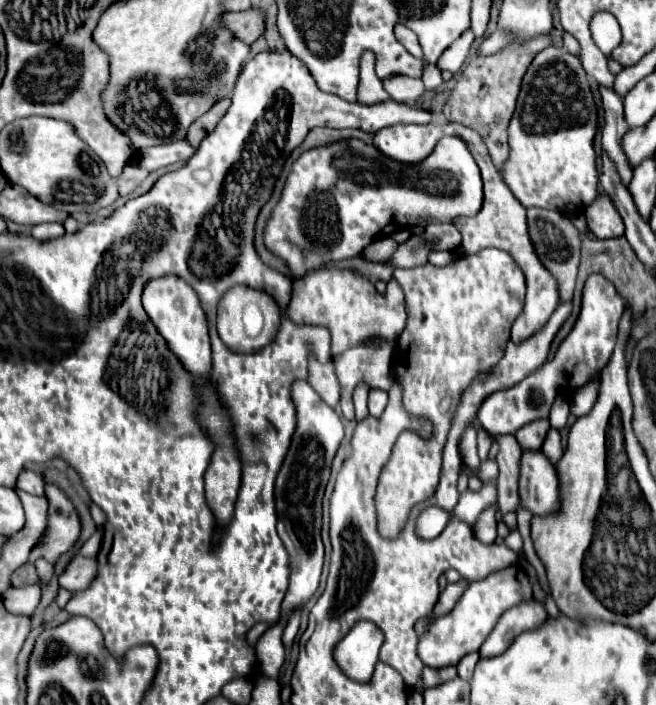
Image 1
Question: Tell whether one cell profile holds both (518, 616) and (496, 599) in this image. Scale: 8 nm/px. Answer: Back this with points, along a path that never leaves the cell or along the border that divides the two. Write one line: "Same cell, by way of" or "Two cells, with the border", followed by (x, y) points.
Two cells, with the border (479, 652), (482, 644), (492, 633), (504, 612), (513, 608), (516, 604), (520, 604), (520, 602), (533, 599)

